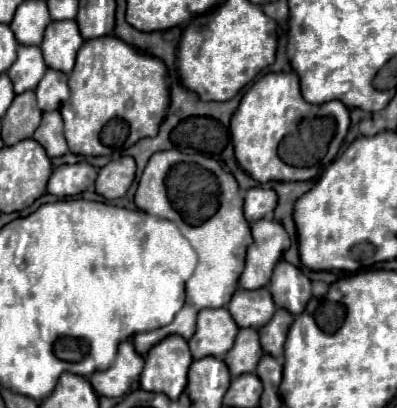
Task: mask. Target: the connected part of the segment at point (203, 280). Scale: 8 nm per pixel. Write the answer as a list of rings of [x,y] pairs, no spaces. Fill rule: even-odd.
[[[178,149],[154,153],[138,181],[134,203],[140,211],[176,223],[180,233],[190,241],[200,257],[196,271],[186,281],[186,305],[176,319],[166,327],[134,335],[134,347],[144,357],[158,341],[172,333],[190,339],[196,329],[196,317],[202,309],[224,307],[232,299],[238,277],[244,269],[246,249],[252,243],[252,235],[242,213],[244,201],[236,179],[226,173],[218,161],[202,153],[182,153]],[[214,201],[218,203],[216,213]]]

